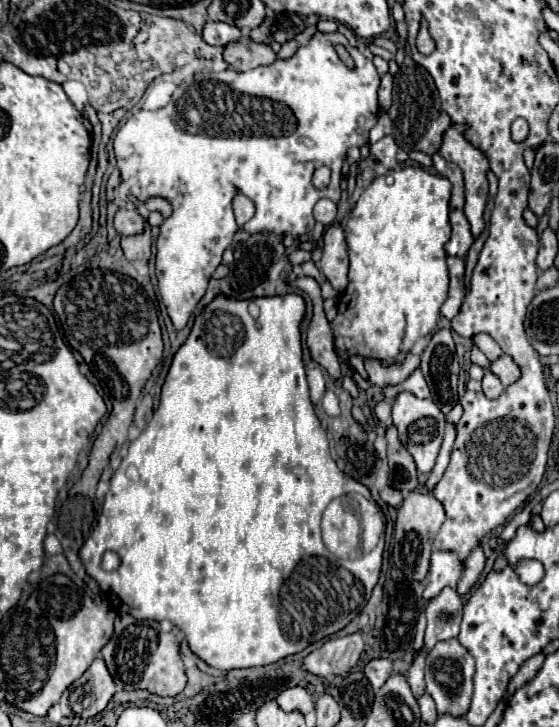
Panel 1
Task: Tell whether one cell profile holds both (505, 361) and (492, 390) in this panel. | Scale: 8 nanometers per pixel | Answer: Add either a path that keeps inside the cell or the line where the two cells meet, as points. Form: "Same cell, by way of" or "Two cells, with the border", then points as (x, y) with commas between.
Two cells, with the border (487, 370), (494, 373), (494, 375), (496, 375), (496, 377), (500, 379), (502, 385), (504, 385), (505, 388)

